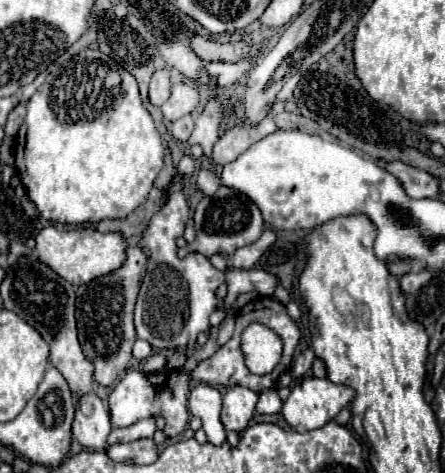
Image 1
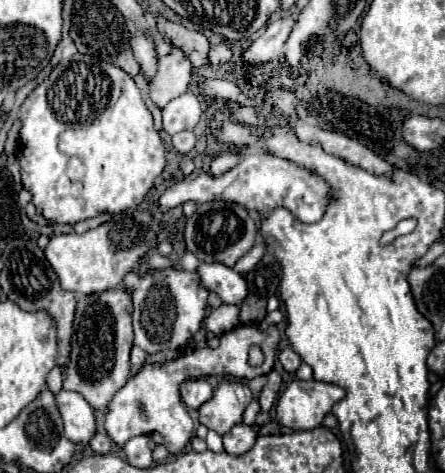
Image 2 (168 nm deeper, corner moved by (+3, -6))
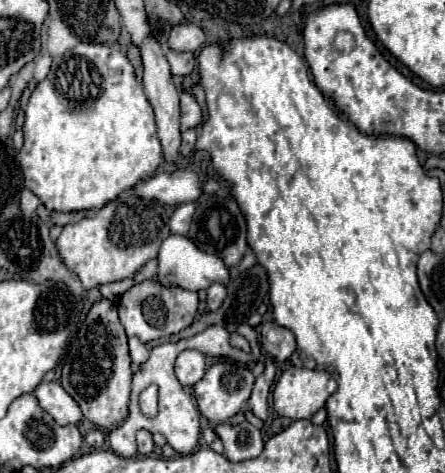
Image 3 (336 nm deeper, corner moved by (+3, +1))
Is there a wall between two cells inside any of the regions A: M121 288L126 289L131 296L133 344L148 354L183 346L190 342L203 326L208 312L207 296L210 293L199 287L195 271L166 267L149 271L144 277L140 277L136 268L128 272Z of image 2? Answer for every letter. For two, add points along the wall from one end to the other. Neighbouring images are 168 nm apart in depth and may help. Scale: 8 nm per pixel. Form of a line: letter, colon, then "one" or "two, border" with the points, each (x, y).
A: one

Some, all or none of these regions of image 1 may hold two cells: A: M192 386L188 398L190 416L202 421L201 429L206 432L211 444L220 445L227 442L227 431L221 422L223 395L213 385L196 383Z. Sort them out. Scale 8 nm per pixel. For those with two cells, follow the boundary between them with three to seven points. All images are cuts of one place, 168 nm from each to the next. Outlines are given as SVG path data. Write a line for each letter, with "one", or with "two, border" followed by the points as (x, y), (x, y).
A: one

